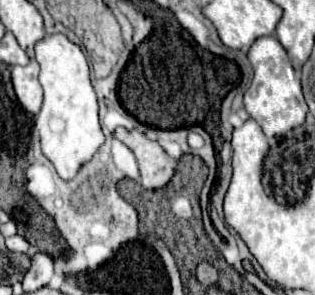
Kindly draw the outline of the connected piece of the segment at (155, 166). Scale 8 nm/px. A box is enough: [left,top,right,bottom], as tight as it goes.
[115,128,175,188]

